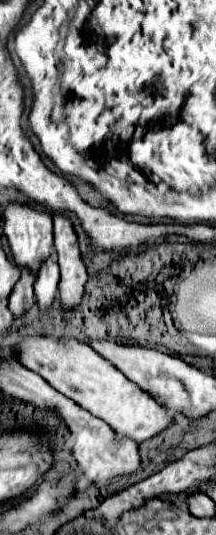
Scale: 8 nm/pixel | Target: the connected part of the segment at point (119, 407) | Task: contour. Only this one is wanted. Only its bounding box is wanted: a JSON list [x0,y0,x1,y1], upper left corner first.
[17,336,173,442]

